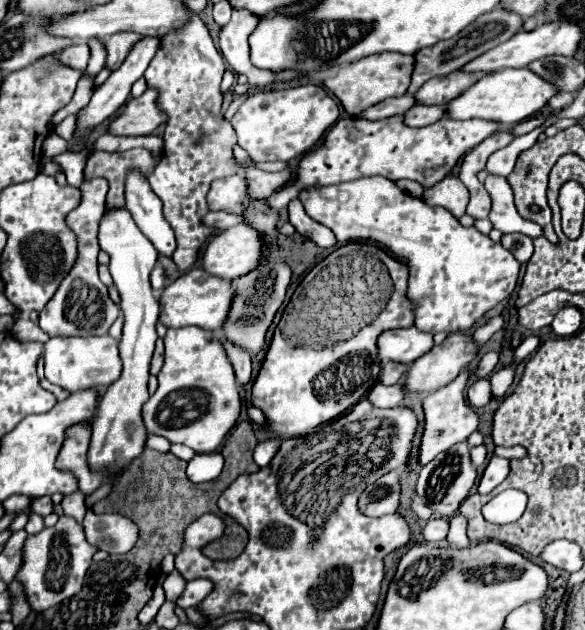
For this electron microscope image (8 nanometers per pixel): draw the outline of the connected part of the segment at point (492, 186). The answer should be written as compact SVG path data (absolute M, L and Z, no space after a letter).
M488 173L484 185L492 197L490 221L494 229L498 229L500 233L522 233L522 235L528 235L530 239L542 237L542 227L538 223L526 221L518 215L514 201L512 201L512 189L506 177Z

